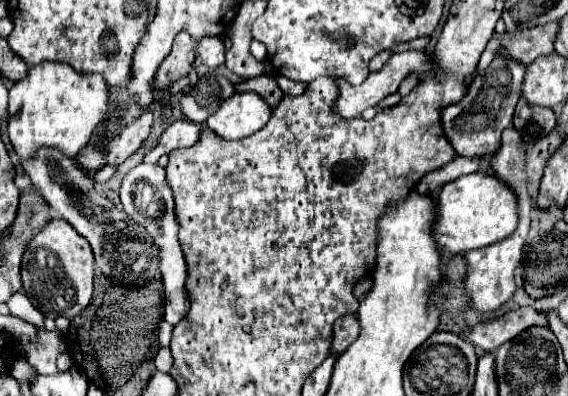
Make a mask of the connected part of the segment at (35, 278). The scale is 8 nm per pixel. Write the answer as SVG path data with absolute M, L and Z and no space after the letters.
M50 219L44 229L32 237L22 257L22 285L32 305L46 317L76 317L92 299L94 255L90 243L76 233L64 219Z

